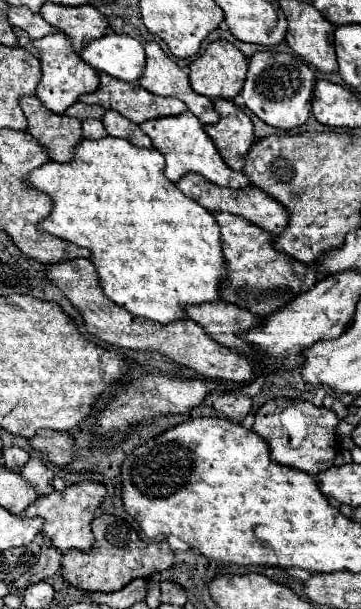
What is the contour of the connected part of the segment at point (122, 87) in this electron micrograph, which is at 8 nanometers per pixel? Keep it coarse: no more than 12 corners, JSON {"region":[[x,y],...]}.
{"region":[[99,73],[99,89],[83,103],[115,109],[135,123],[179,115],[175,97]]}

